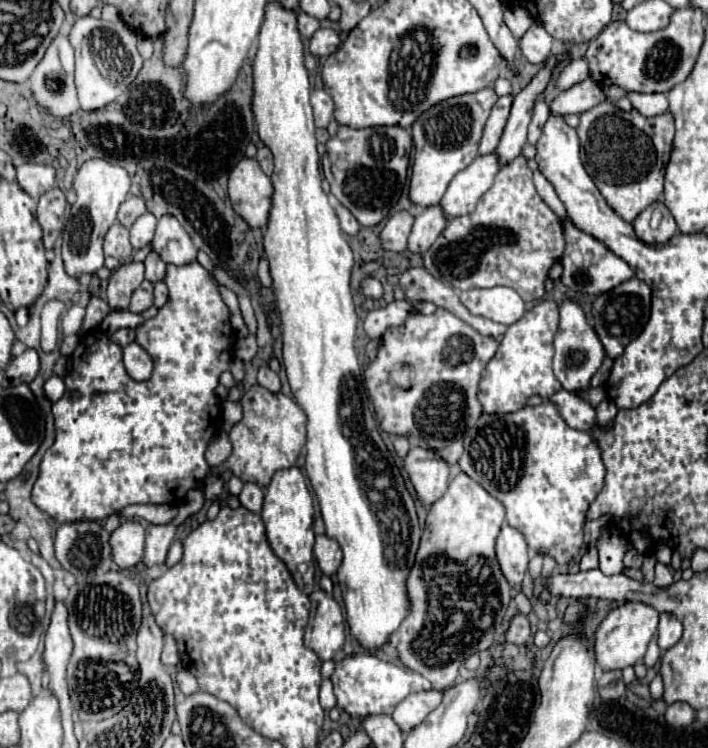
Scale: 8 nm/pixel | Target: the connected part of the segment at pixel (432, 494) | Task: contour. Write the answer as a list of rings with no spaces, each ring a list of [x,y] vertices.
[[[410,448],[404,458],[404,468],[424,508],[430,508],[444,496],[450,482],[450,466],[442,458],[424,448]]]

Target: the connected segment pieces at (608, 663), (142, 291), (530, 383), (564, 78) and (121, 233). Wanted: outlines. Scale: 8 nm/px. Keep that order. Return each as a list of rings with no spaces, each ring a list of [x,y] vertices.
[[[624,602],[616,606],[596,628],[594,632],[594,652],[596,652],[596,662],[602,670],[616,670],[616,668],[626,668],[634,666],[642,656],[646,654],[648,642],[652,640],[656,628],[658,628],[658,616],[660,612],[648,604],[642,602]]]
[[[144,280],[142,286],[132,292],[132,300],[130,300],[128,310],[134,312],[134,314],[140,314],[142,310],[146,310],[150,306],[152,306],[152,282]]]
[[[540,300],[526,312],[526,316],[512,326],[508,326],[494,358],[482,372],[478,400],[488,414],[506,414],[516,412],[526,406],[528,398],[538,394],[542,398],[552,396],[562,390],[554,372],[552,372],[552,340],[558,330],[558,302]]]
[[[570,60],[566,64],[566,68],[560,72],[560,76],[556,80],[556,86],[558,86],[558,90],[568,90],[568,88],[572,88],[574,84],[578,84],[586,78],[588,78],[586,60]]]
[[[114,222],[104,236],[104,256],[114,256],[120,262],[128,262],[132,256],[128,230],[120,222]]]

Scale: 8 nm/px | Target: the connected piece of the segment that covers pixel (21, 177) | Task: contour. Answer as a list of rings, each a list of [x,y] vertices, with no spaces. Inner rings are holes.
[[[22,164],[18,166],[18,184],[34,198],[42,196],[42,192],[48,192],[54,186],[56,170],[50,164]]]

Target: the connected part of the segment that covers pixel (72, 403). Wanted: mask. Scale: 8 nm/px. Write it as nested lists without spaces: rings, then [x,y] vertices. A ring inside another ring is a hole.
[[[188,262],[184,266],[176,266],[176,264],[168,264],[166,266],[166,276],[164,282],[168,286],[168,302],[158,310],[158,314],[150,320],[144,320],[144,324],[140,324],[136,328],[136,342],[150,354],[152,362],[154,362],[154,372],[152,378],[146,382],[136,382],[126,374],[126,368],[122,364],[122,354],[120,354],[120,346],[114,344],[102,330],[92,330],[92,332],[84,332],[80,336],[80,342],[76,346],[76,350],[72,352],[72,370],[64,382],[66,382],[66,394],[52,404],[52,414],[56,420],[56,440],[54,444],[46,450],[42,462],[40,462],[40,474],[38,480],[32,488],[32,502],[46,514],[50,514],[54,520],[58,522],[78,522],[78,520],[102,520],[108,518],[112,512],[122,510],[128,504],[164,504],[164,502],[172,502],[172,504],[182,504],[186,498],[186,492],[192,488],[200,488],[204,484],[206,472],[208,472],[208,462],[204,458],[204,452],[208,448],[210,438],[216,434],[218,428],[218,420],[220,420],[220,402],[214,396],[214,388],[218,386],[218,378],[224,370],[230,368],[232,362],[232,352],[234,352],[234,344],[236,344],[236,334],[234,328],[230,324],[230,310],[224,304],[220,290],[218,290],[218,282],[210,276],[210,272],[198,264],[198,262]],[[70,392],[78,392],[80,398],[70,398]]]

